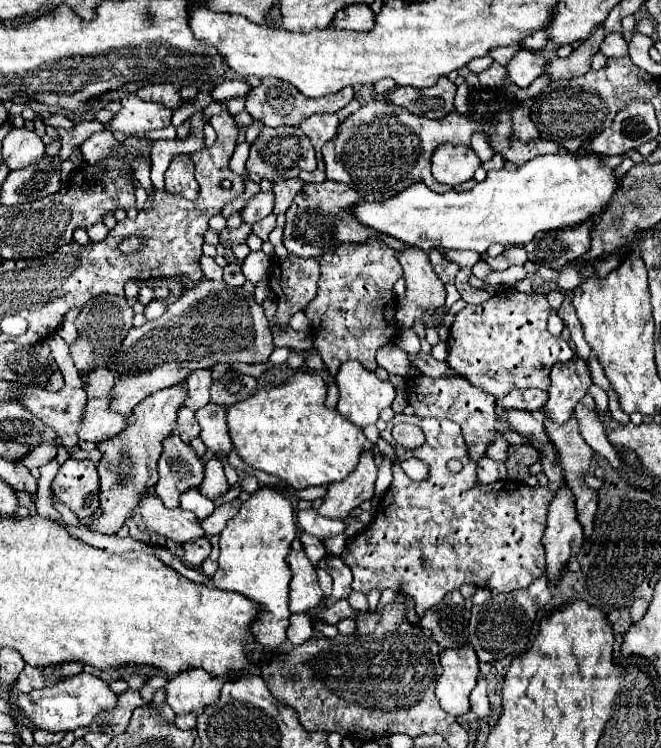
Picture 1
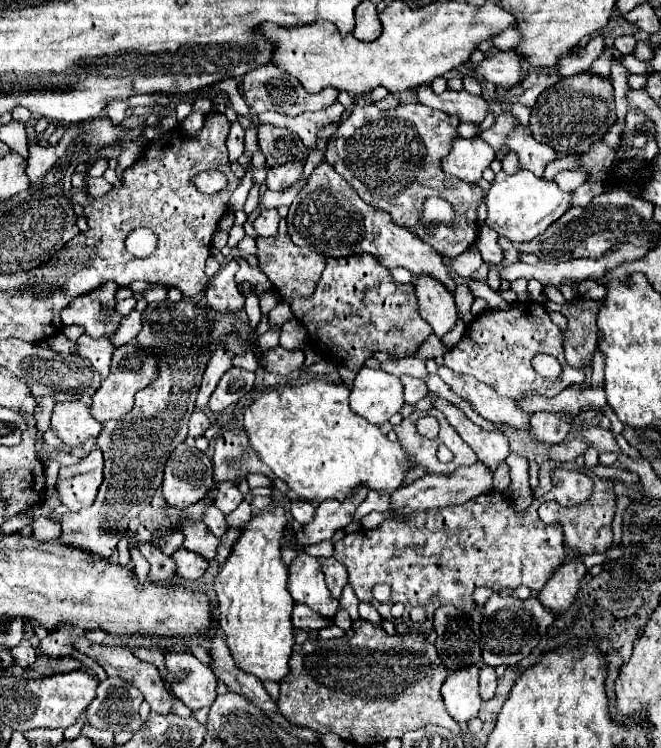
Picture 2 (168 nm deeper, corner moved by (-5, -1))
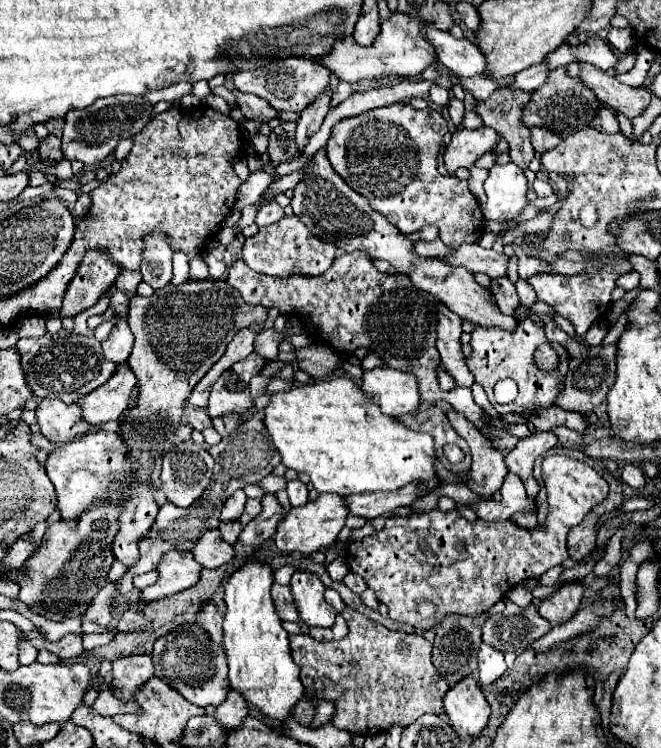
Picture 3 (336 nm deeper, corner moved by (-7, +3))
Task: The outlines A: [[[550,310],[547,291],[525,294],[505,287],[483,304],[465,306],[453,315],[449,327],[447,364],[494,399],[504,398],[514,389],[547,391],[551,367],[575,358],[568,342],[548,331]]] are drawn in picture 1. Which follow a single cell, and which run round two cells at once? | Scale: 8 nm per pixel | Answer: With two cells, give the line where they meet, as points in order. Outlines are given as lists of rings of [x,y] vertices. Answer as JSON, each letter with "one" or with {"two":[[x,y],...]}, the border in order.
{"A":"one"}

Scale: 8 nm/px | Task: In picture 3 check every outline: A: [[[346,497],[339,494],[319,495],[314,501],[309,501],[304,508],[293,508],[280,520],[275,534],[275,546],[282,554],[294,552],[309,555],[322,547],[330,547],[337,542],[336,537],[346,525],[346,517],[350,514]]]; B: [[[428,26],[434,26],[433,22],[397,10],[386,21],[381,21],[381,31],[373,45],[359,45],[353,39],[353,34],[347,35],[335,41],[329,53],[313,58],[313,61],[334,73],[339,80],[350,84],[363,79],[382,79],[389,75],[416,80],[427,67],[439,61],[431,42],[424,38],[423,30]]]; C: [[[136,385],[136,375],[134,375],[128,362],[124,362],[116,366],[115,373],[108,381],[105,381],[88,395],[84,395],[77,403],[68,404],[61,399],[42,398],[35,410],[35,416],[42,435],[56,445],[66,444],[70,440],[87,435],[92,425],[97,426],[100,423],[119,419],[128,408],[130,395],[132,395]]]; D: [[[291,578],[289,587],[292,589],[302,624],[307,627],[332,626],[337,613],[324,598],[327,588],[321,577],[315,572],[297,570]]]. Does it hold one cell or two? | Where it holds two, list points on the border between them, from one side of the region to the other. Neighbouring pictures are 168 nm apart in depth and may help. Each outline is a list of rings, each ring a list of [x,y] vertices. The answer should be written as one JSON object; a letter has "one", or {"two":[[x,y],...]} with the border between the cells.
{"A":"one","B":"one","C":{"two":[[77,403],[81,408],[82,417],[92,424]]},"D":"one"}

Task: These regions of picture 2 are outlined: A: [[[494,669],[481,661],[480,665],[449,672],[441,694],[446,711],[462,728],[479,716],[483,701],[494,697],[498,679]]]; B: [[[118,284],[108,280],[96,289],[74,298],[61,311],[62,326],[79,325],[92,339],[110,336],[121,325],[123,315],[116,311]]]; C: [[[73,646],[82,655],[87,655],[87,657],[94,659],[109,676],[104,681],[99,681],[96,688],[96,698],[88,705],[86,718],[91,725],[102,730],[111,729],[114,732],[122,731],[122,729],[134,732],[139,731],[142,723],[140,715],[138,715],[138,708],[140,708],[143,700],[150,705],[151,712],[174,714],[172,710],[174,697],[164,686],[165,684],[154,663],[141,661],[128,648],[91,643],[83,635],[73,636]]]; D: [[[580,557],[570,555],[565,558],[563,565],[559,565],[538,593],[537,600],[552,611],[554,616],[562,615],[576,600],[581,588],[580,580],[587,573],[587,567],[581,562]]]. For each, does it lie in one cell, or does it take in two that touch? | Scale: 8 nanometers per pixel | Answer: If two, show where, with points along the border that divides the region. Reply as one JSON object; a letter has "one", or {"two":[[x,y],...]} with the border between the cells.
{"A":{"two":[[479,665],[478,692],[483,700]]},"B":"one","C":{"two":[[109,676],[116,675],[130,681],[140,691],[144,699]]},"D":"one"}

